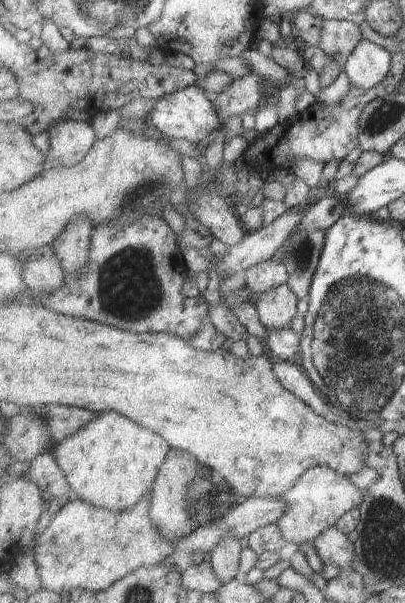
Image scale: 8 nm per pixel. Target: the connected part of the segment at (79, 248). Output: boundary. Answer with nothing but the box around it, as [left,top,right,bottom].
[53,214,93,275]

